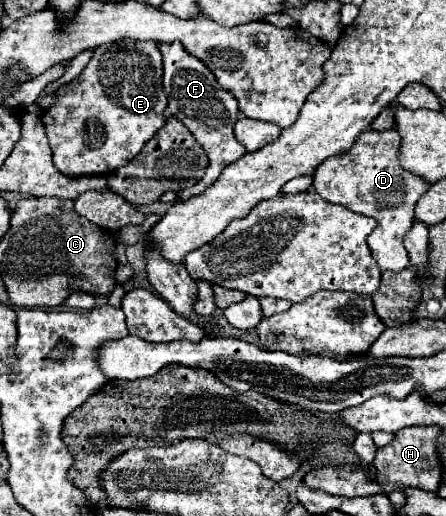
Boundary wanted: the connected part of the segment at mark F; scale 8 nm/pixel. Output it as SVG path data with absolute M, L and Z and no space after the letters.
M180 42L160 44L160 52L164 56L164 92L168 96L168 108L180 122L190 128L190 132L202 144L210 158L206 176L194 188L186 188L178 194L180 200L188 200L192 196L202 194L208 186L212 186L212 182L218 180L218 176L228 164L236 162L236 158L246 154L246 148L234 136L234 124L238 120L238 102L228 90L218 84L210 68L198 58L194 58L190 52L186 52Z

